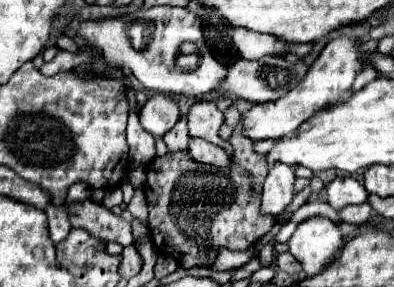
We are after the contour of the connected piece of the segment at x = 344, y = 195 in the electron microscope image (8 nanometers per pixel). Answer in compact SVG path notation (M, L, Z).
M336 177L328 189L328 203L332 209L340 211L346 205L360 205L368 201L366 189L354 177Z

